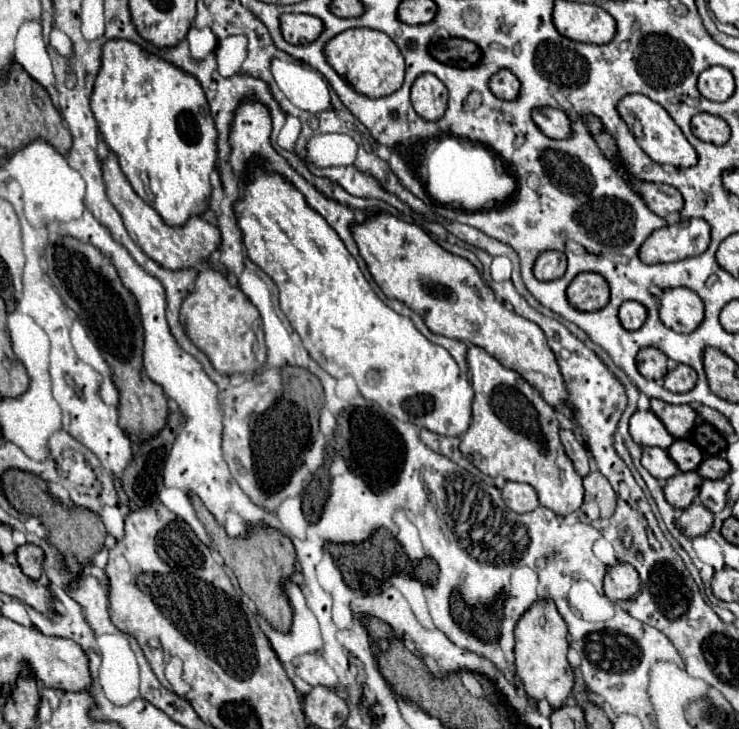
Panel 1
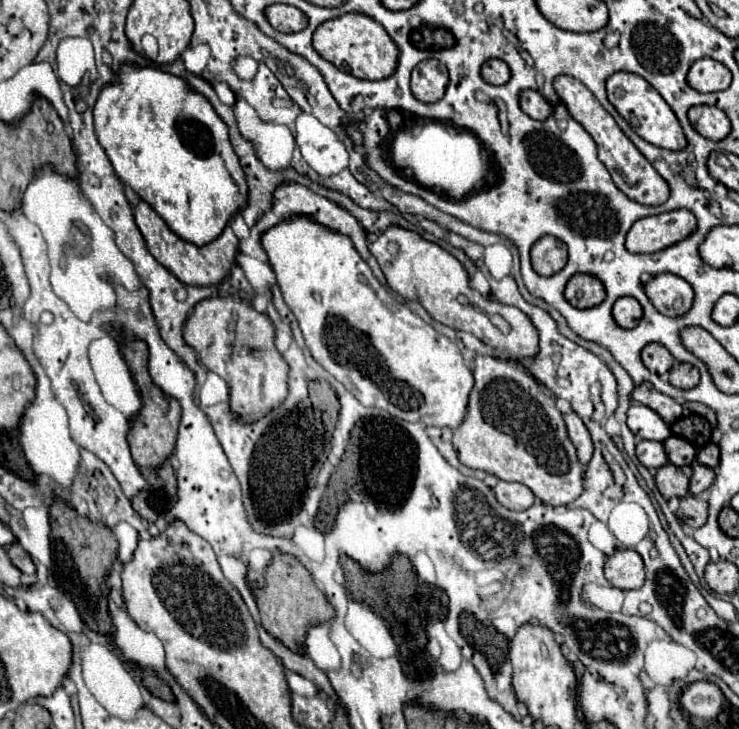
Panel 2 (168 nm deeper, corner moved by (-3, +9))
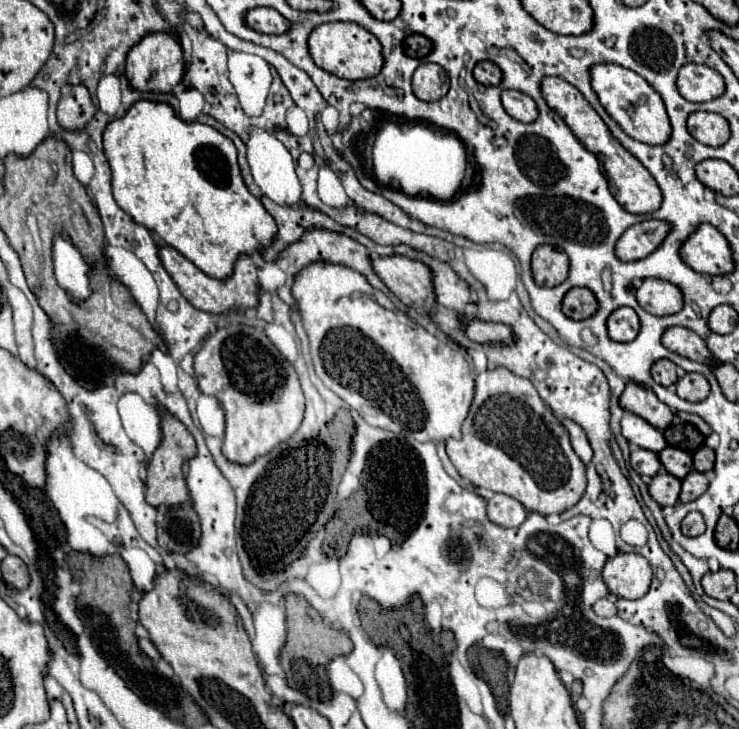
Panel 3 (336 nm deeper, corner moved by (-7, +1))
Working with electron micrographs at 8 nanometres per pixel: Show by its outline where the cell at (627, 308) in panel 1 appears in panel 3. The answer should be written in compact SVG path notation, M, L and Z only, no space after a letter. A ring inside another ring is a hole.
M631 307L615 309L607 319L607 331L613 341L633 341L639 333L639 317Z

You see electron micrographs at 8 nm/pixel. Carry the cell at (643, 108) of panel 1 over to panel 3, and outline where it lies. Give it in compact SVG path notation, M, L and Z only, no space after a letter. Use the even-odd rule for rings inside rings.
M597 63L589 69L589 75L591 87L597 93L601 105L629 137L647 145L663 145L669 139L671 123L661 95L641 75L615 63Z

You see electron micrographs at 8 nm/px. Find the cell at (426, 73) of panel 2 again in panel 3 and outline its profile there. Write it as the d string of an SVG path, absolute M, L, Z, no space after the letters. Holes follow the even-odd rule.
M423 63L413 73L413 93L421 101L437 101L449 91L449 77L437 63Z

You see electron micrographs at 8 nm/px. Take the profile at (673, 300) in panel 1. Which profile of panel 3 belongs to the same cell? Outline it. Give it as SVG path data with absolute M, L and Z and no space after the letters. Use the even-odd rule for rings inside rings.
M643 279L635 299L651 315L673 315L683 307L681 291L663 279Z

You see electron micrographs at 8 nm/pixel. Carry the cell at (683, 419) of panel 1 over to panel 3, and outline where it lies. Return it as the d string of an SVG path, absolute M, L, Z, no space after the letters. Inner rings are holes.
M627 381L625 391L619 397L619 405L625 411L631 411L631 413L639 415L641 419L651 423L659 431L665 431L669 427L671 419L673 419L673 413L669 411L669 407L665 403L661 403L657 399L657 395L649 387L645 387L641 383Z

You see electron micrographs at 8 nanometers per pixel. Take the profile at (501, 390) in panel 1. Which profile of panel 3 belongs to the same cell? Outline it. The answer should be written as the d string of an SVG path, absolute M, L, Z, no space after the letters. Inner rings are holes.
M509 369L479 373L475 399L461 433L459 441L445 441L447 455L459 475L475 487L509 495L539 515L563 513L583 497L585 465L575 455L569 433L541 401L529 379L521 379Z

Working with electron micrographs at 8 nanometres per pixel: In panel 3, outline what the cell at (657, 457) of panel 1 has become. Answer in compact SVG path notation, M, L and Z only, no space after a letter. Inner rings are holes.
M633 449L629 463L631 463L631 467L633 467L639 475L647 475L647 477L657 475L659 469L661 469L661 463L659 463L657 453L647 451L647 449Z

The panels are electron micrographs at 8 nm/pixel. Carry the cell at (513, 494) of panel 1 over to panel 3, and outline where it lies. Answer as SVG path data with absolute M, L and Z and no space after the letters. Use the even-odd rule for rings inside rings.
M497 493L487 501L487 517L501 527L517 527L525 521L527 511L513 497Z

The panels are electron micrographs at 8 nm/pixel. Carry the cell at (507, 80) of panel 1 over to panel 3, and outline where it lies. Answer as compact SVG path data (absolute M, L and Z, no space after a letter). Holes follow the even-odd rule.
M481 61L473 69L473 77L477 83L481 83L485 87L497 85L501 81L501 69L493 61Z

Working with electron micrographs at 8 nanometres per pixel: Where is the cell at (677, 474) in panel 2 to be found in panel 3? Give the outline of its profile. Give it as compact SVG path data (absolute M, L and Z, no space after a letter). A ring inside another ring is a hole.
M659 471L649 483L649 495L661 505L675 505L681 491L681 481L667 471Z

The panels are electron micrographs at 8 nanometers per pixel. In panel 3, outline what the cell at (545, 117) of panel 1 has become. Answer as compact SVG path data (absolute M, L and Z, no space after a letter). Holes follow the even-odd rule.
M503 91L501 103L503 103L505 111L521 123L531 123L537 119L535 101L529 95L523 95L521 91Z

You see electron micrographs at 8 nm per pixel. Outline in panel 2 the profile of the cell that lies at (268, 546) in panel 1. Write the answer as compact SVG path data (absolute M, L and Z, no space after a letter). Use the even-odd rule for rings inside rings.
M275 553L269 567L265 567L265 585L251 589L257 599L261 613L261 623L275 639L279 639L291 651L305 651L305 633L315 623L325 623L333 619L335 611L327 603L325 595L317 589L311 573L299 563L297 557L289 553Z

